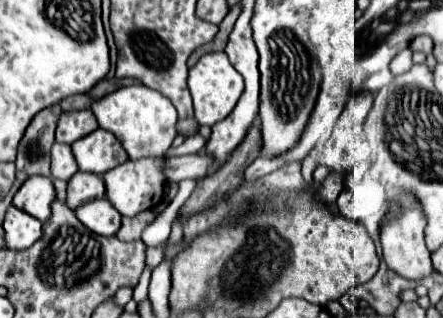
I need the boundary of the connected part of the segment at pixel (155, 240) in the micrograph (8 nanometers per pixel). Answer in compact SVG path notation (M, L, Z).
M188 181L179 183L179 192L167 206L167 209L161 215L157 215L157 219L151 225L145 227L141 239L147 243L147 247L159 247L163 241L167 241L169 231L171 231L171 223L177 217L179 209L192 194L194 187L195 185L191 182L188 183Z

